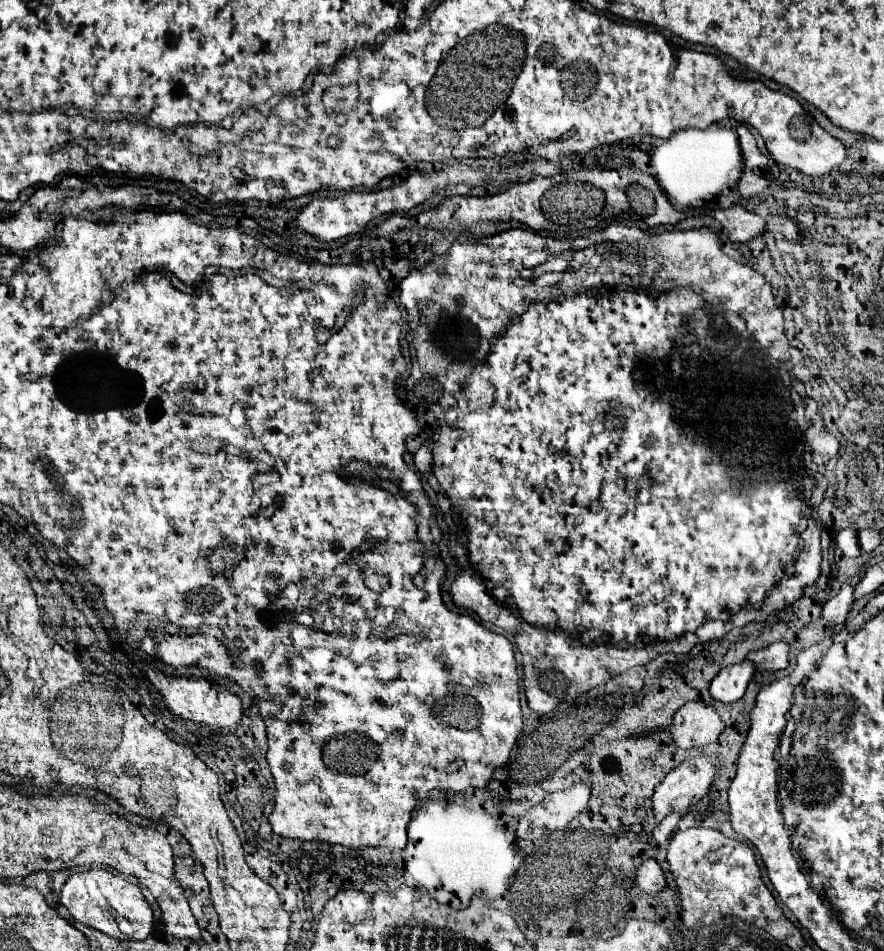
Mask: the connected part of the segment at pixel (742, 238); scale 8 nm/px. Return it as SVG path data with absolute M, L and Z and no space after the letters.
M742 205L726 209L726 229L730 233L730 239L736 239L736 243L746 243L754 239L764 231L764 225L766 221L762 217Z

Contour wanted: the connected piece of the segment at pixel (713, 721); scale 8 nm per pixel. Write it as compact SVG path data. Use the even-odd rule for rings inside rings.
M690 701L672 717L670 733L680 749L700 749L718 739L724 731L720 715L702 701Z

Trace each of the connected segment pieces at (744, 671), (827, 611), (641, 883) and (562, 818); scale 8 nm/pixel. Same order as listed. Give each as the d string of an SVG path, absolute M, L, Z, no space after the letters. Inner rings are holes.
M742 661L732 667L724 667L724 671L720 671L710 683L712 699L722 701L722 703L738 701L744 695L752 675L754 675L754 665L750 661Z
M848 583L842 585L840 593L824 603L822 619L828 621L828 623L834 623L834 625L844 625L846 617L848 617L848 611L852 607L852 601L854 601L852 591L854 591L852 585L848 585Z
M650 859L650 861L644 861L642 867L638 867L636 871L636 877L634 877L634 883L648 895L656 895L658 891L662 891L666 887L666 877L660 869L660 865Z
M576 783L568 789L550 793L544 797L546 801L538 803L528 811L528 817L518 821L516 835L520 839L538 839L546 831L564 829L580 811L588 807L590 785Z

